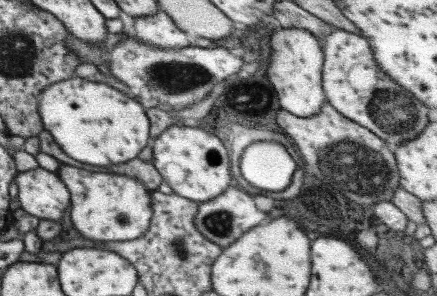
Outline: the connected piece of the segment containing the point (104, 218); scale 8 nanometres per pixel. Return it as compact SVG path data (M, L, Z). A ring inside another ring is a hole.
M59 162L55 171L70 193L71 223L79 235L97 241L129 241L141 237L151 219L150 190L142 181L120 174L85 171Z

